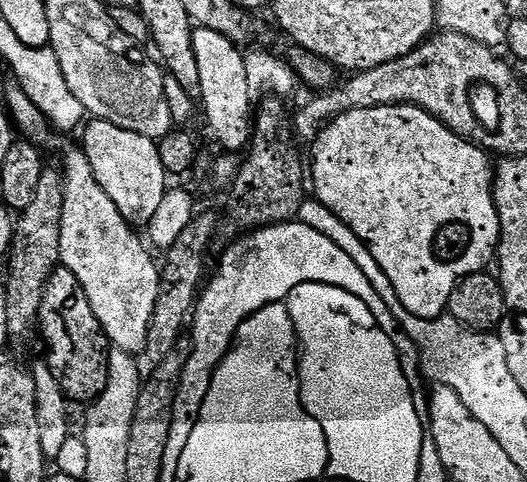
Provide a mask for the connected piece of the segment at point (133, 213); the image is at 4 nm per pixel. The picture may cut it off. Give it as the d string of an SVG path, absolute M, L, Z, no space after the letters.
M92 119L90 123L82 129L81 147L89 158L89 166L93 166L97 182L101 182L101 190L113 198L113 206L121 210L128 224L150 224L169 187L167 171L161 166L158 143L141 134L133 134L133 130L121 130L121 126L113 126L113 122Z

